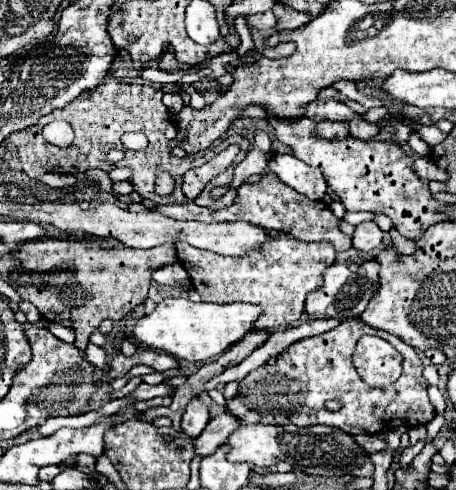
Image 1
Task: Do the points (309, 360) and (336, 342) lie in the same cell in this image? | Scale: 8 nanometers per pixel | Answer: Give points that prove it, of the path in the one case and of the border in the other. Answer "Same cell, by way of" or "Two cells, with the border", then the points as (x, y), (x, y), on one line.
Same cell, by way of (318, 352)

